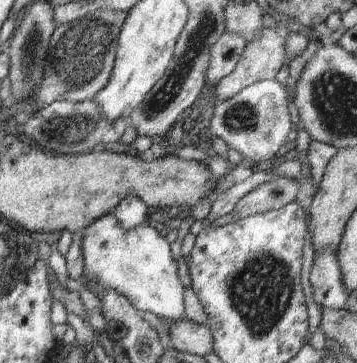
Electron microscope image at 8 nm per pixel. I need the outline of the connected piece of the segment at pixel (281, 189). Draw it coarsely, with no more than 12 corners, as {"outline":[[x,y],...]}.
{"outline":[[298,180],[260,184],[231,213],[242,219],[296,200]]}

